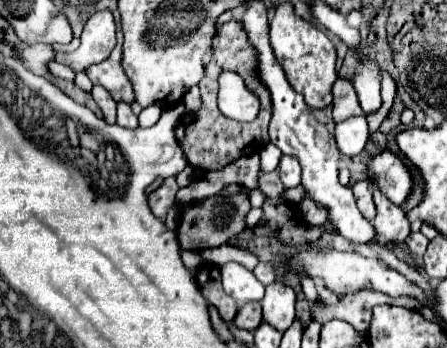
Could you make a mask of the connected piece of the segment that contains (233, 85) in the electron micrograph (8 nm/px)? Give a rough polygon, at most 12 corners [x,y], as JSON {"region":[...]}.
{"region":[[222,71],[218,107],[228,119],[252,121],[258,97],[238,73]]}

